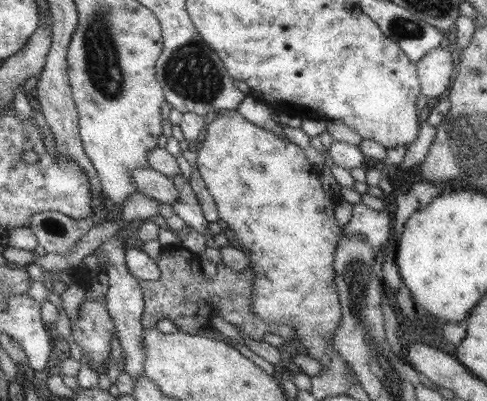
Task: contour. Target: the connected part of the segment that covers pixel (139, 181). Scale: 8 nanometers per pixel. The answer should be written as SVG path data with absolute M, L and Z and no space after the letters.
M152 168L132 170L132 183L140 192L162 204L172 205L178 200L178 189L174 181Z

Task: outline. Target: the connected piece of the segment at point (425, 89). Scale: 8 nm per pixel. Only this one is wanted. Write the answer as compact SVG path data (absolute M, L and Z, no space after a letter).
M440 47L430 52L417 62L417 76L421 82L422 94L429 98L436 98L448 90L452 82L454 62L448 47Z

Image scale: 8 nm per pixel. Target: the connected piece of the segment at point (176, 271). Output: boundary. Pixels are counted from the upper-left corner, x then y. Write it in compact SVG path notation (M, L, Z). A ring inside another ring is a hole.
M174 242L164 245L157 265L161 270L161 277L154 282L140 283L145 304L141 318L143 328L157 328L158 320L168 318L179 331L205 335L210 329L212 318L220 316L227 323L241 329L244 335L248 334L252 340L262 341L265 334L276 334L284 341L294 339L294 329L290 325L266 323L252 311L252 269L233 271L221 263L217 277L206 278L198 264L198 258L194 258L194 254L186 248L174 248ZM190 260L194 262L194 268L190 266Z

